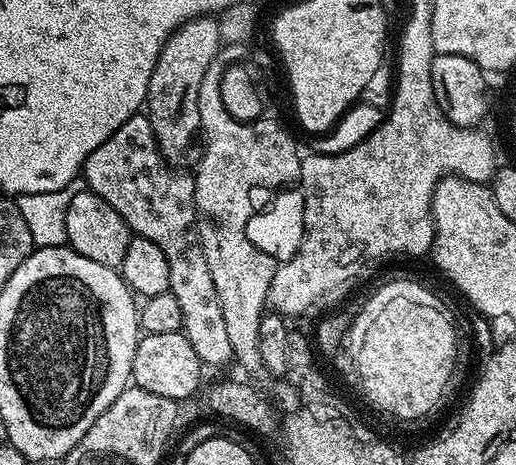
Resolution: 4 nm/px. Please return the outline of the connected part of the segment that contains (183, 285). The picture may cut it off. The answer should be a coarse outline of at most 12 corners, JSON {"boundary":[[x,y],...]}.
{"boundary":[[143,112],[82,170],[162,247],[201,366],[233,360],[196,227],[195,176]]}

